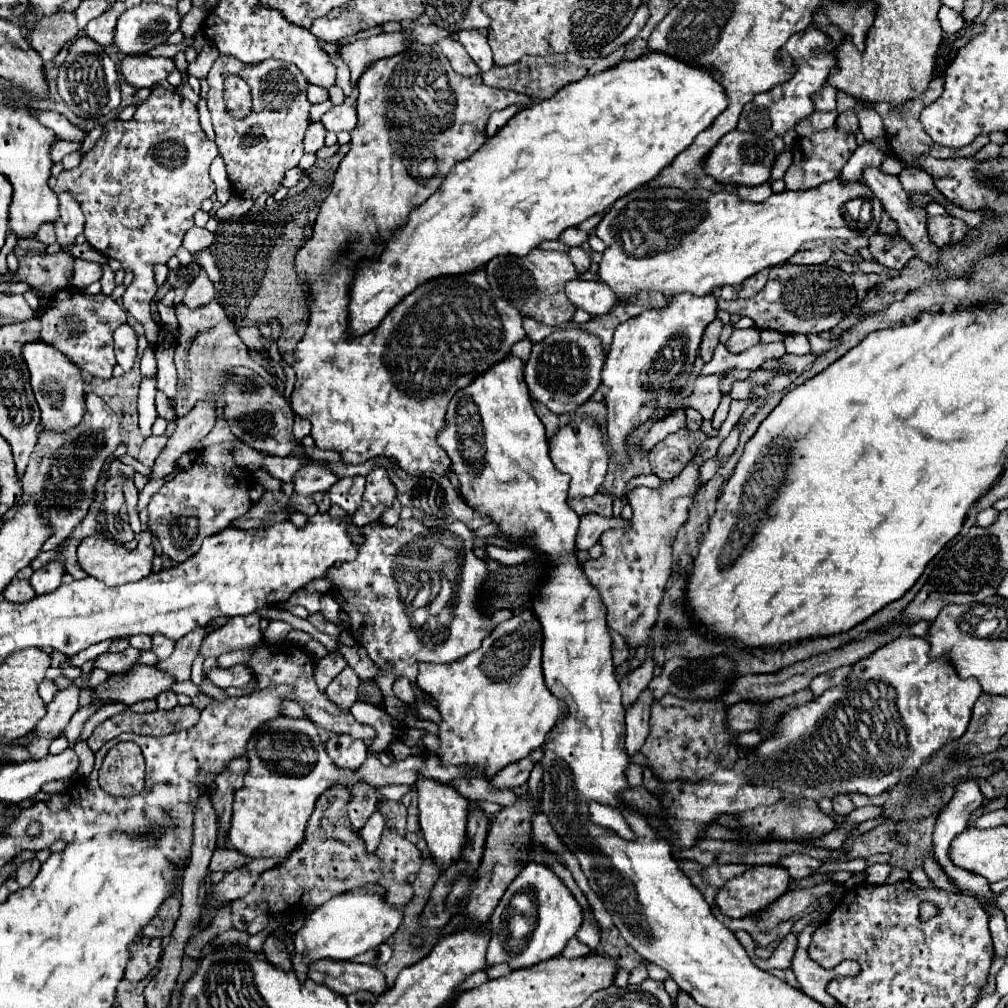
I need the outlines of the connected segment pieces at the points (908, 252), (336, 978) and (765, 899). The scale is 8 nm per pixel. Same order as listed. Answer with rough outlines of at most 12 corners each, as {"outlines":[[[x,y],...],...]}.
{"outlines":[[[902,236],[870,238],[876,262],[900,270],[914,258]],[[316,960],[308,978],[342,996],[386,992],[378,968],[350,960]],[[750,866],[718,890],[722,914],[744,918],[790,888],[784,866]]]}

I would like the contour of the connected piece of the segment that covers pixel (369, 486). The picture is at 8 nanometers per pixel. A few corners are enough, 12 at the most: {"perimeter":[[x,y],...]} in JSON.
{"perimeter":[[374,468],[366,476],[364,500],[392,506],[396,486],[386,468]]}

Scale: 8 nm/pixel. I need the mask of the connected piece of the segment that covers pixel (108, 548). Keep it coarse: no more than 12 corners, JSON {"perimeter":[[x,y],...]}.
{"perimeter":[[142,532],[128,550],[102,534],[80,542],[78,566],[120,586],[152,572],[154,548]]}

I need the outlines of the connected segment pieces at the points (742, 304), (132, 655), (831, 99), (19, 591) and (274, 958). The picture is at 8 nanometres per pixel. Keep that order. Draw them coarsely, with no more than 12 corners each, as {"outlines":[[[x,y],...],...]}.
{"outlines":[[[838,266],[770,268],[720,310],[756,328],[818,334],[856,304]],[[126,648],[122,654],[104,652],[94,666],[108,674],[126,672],[140,650]],[[826,84],[814,96],[820,112],[836,110],[838,90]],[[12,580],[4,590],[8,602],[28,602],[36,596],[28,580]],[[268,936],[264,942],[266,960],[292,972],[290,952],[278,938]]]}

